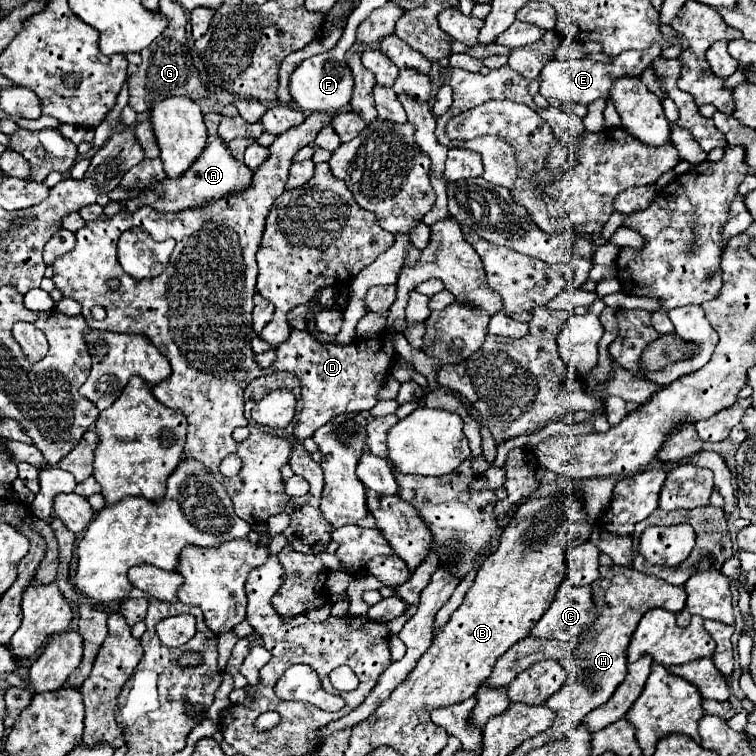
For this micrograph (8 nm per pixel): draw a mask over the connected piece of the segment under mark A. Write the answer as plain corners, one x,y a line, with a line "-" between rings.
205,114
205,126
209,132
207,146
205,146
203,154
195,160
195,164
181,178
177,178
177,180
165,178
163,182
153,182
151,186
147,186
145,194
125,202
125,208
133,212
139,206
147,204
147,206
153,206
155,210
161,210
161,212
179,212
179,210
187,210
193,206
215,202
215,200
221,200
223,196
231,196
231,194
245,190
251,184
253,172
243,162
237,162
231,156
231,152
227,150
227,144
217,134
219,122
221,122
221,114

